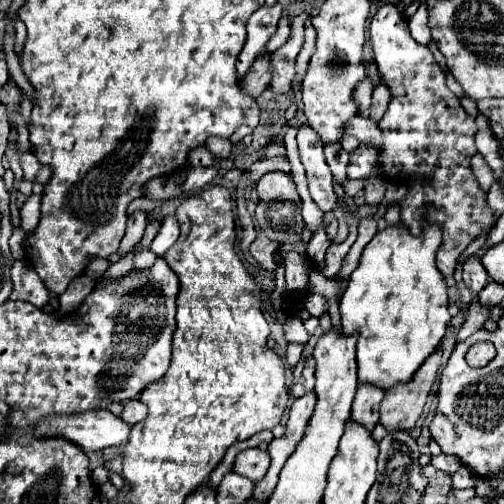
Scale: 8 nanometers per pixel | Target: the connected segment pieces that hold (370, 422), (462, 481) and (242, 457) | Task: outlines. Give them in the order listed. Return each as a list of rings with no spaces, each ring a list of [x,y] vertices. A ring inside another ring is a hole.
[[[359,386],[353,400],[353,408],[351,408],[351,420],[371,432],[379,420],[377,410],[383,396],[385,396],[383,390],[371,390],[371,386]]]
[[[461,466],[461,468],[451,476],[451,480],[453,480],[453,488],[473,488],[477,476],[475,476],[467,466]]]
[[[247,448],[241,454],[237,454],[233,470],[251,482],[259,482],[269,468],[269,454],[259,448]]]

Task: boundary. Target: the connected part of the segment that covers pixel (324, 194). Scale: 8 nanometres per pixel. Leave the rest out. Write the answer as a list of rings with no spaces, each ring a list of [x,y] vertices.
[[[301,126],[297,134],[299,142],[299,154],[301,162],[307,170],[309,190],[313,202],[323,212],[335,212],[337,210],[337,194],[333,192],[333,174],[325,162],[323,156],[323,144],[319,140],[319,134],[311,130],[311,126]]]

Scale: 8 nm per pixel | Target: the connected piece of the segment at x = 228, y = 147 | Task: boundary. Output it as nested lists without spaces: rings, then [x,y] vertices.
[[[209,138],[209,140],[207,140],[207,148],[211,150],[211,154],[213,154],[215,158],[225,160],[225,158],[231,156],[233,144],[231,144],[229,140],[223,140],[223,138]]]

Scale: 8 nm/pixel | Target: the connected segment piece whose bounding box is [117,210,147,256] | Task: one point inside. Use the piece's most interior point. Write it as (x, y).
(136, 226)

